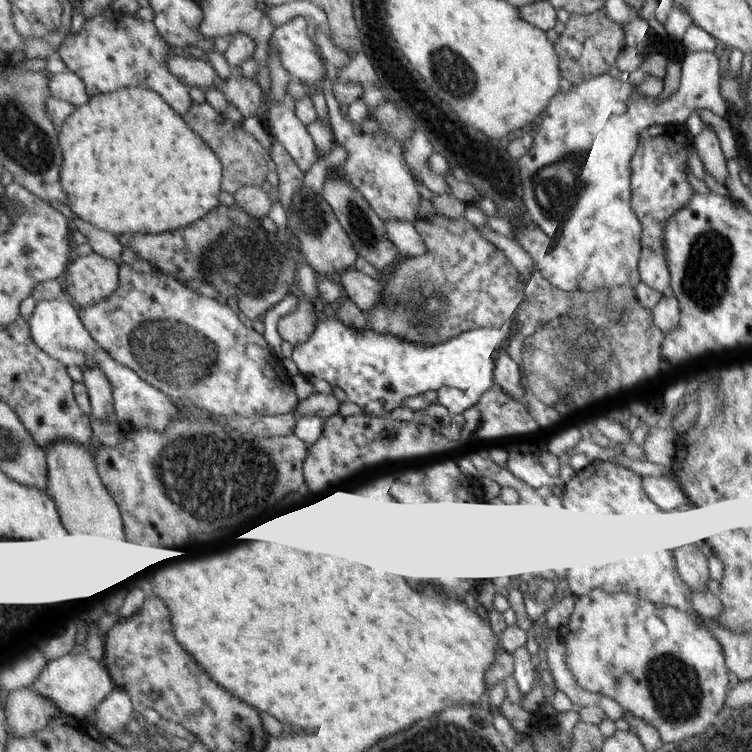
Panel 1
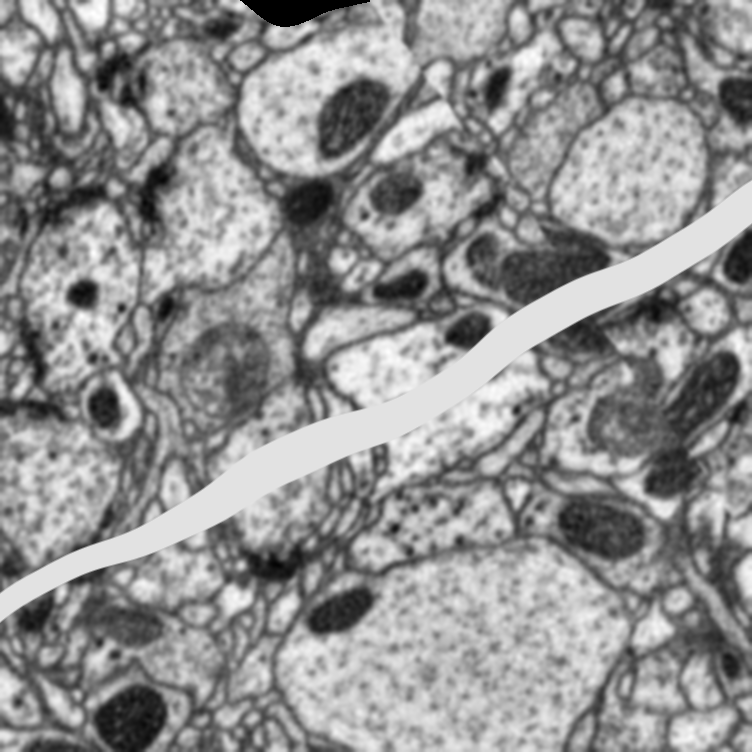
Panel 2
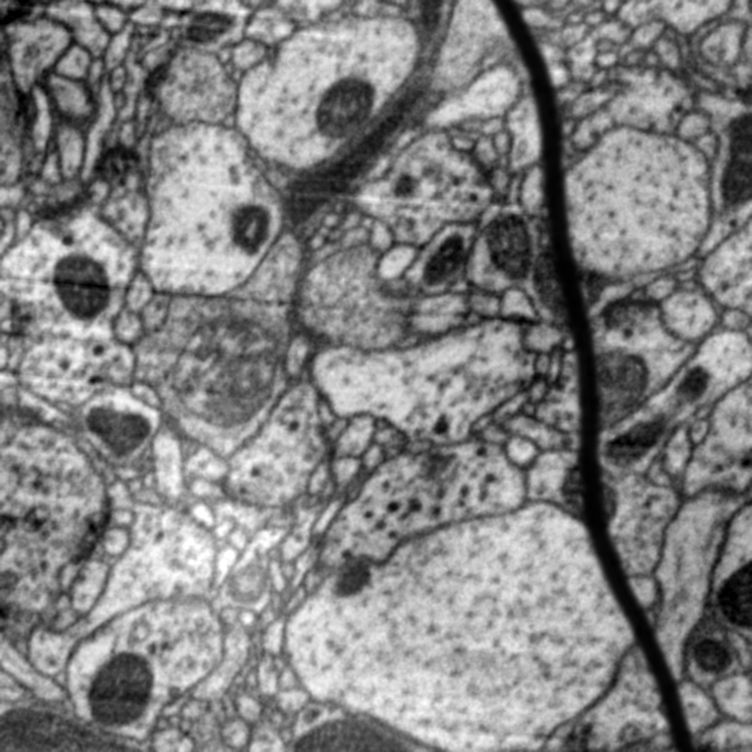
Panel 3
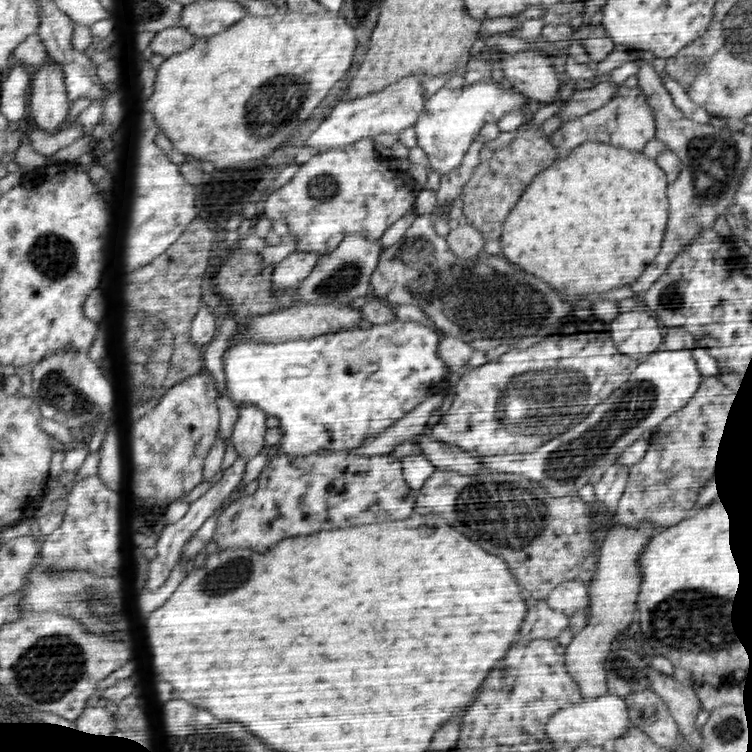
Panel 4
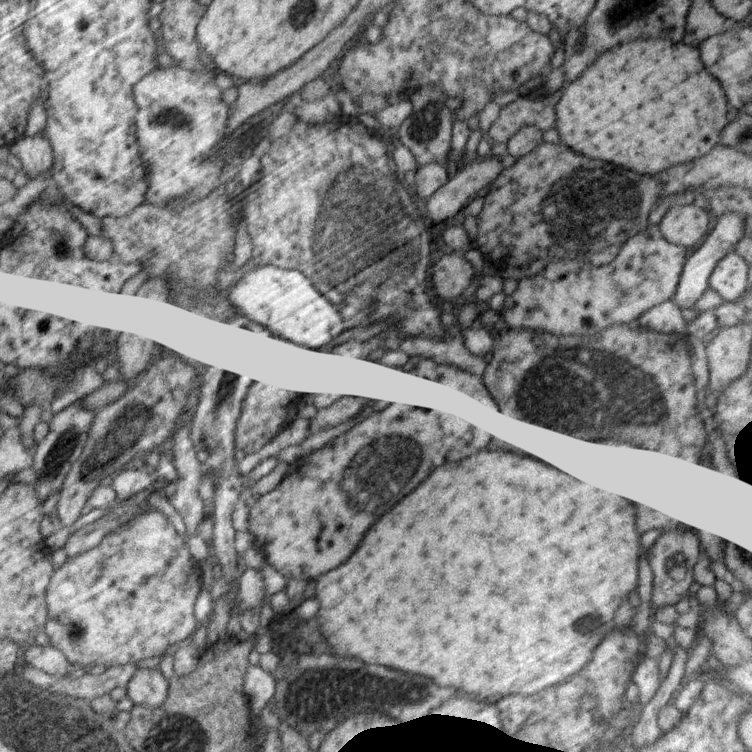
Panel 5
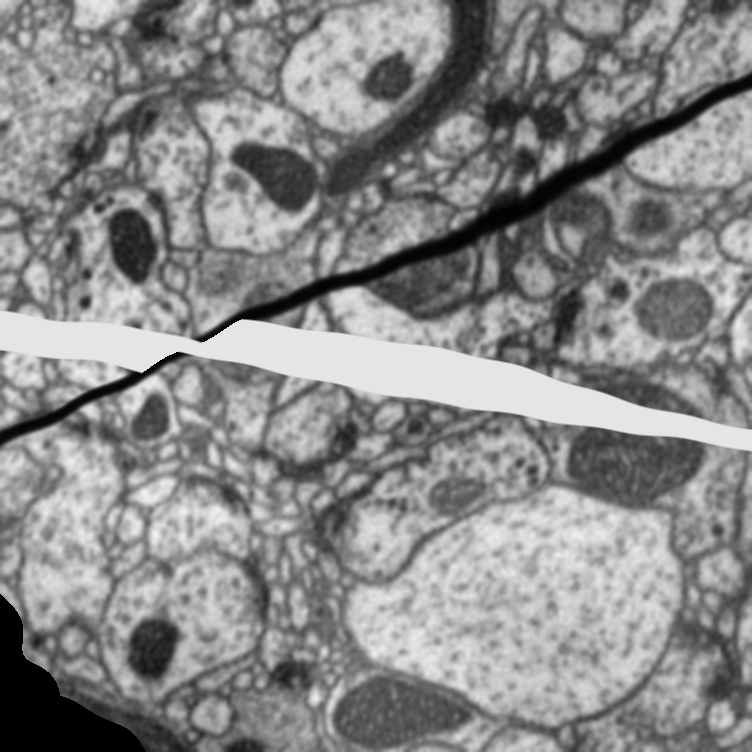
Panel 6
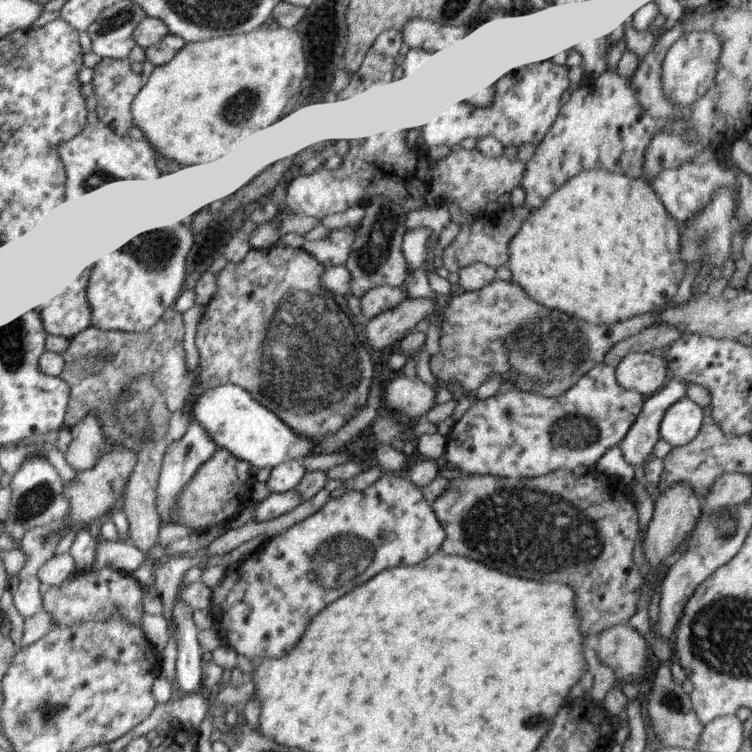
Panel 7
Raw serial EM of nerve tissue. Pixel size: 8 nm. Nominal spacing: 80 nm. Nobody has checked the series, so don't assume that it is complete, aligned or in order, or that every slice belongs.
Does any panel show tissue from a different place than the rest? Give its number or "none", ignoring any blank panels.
none

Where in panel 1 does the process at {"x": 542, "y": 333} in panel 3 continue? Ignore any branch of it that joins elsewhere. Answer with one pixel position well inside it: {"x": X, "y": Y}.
{"x": 292, "y": 329}

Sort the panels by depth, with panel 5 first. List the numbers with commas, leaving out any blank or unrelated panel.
5, 7, 6, 1, 3, 4, 2

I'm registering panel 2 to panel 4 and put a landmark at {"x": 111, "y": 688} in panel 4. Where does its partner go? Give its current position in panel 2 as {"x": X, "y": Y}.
{"x": 187, "y": 731}

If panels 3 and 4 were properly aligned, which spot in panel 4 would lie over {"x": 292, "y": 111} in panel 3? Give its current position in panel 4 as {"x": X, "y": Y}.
{"x": 214, "y": 104}

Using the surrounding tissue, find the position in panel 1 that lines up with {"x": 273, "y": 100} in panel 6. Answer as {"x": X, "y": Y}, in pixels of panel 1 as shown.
{"x": 571, "y": 95}

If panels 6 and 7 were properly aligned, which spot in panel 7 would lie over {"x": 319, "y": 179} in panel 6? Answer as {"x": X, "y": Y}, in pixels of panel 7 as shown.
{"x": 191, "y": 249}

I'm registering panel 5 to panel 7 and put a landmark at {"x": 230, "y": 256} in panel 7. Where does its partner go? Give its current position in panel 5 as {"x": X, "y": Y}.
{"x": 286, "y": 135}

